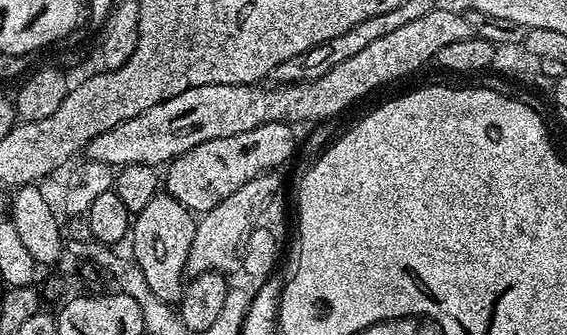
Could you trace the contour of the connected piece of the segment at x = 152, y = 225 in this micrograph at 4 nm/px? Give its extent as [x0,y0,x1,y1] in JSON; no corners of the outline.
[131,193,197,304]

